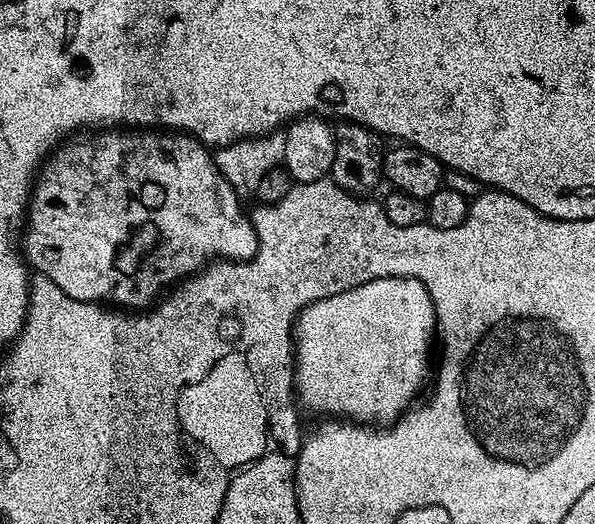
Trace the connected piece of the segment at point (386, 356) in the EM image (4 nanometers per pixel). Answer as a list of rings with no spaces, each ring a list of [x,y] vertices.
[[[377,282],[355,286],[352,290],[342,292],[343,298],[335,298],[335,302],[319,302],[319,306],[311,306],[302,320],[293,324],[293,357],[297,378],[297,402],[306,403],[308,410],[314,410],[320,416],[340,415],[355,418],[376,418],[389,420],[403,410],[403,402],[415,394],[415,386],[419,386],[419,378],[423,378],[423,346],[427,346],[427,330],[431,330],[431,306],[427,306],[427,294],[423,294],[415,282]]]

